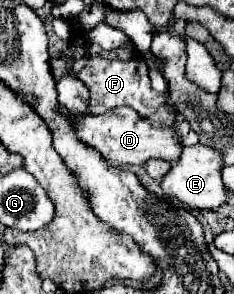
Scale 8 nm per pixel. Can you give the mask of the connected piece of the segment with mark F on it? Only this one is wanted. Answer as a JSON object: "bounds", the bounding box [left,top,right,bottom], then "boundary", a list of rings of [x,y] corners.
{"bounds":[77,56,167,118],"boundary":[[[91,56],[89,62],[83,66],[83,70],[77,74],[77,78],[89,88],[91,98],[87,110],[91,114],[105,114],[115,106],[129,106],[133,108],[141,117],[145,118],[157,112],[161,106],[165,106],[167,98],[157,94],[151,88],[147,64],[141,58],[131,58],[131,60],[119,60],[119,58],[101,58],[101,56]]]}

